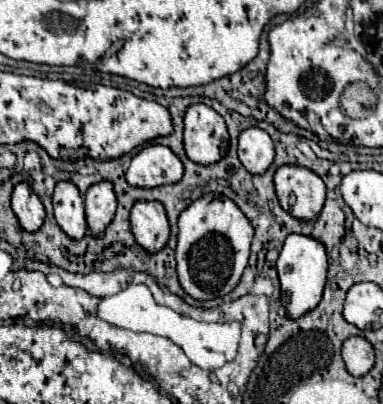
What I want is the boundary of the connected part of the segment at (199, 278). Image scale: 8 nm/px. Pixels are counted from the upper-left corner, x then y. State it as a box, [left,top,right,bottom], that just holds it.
[177,194,253,300]

